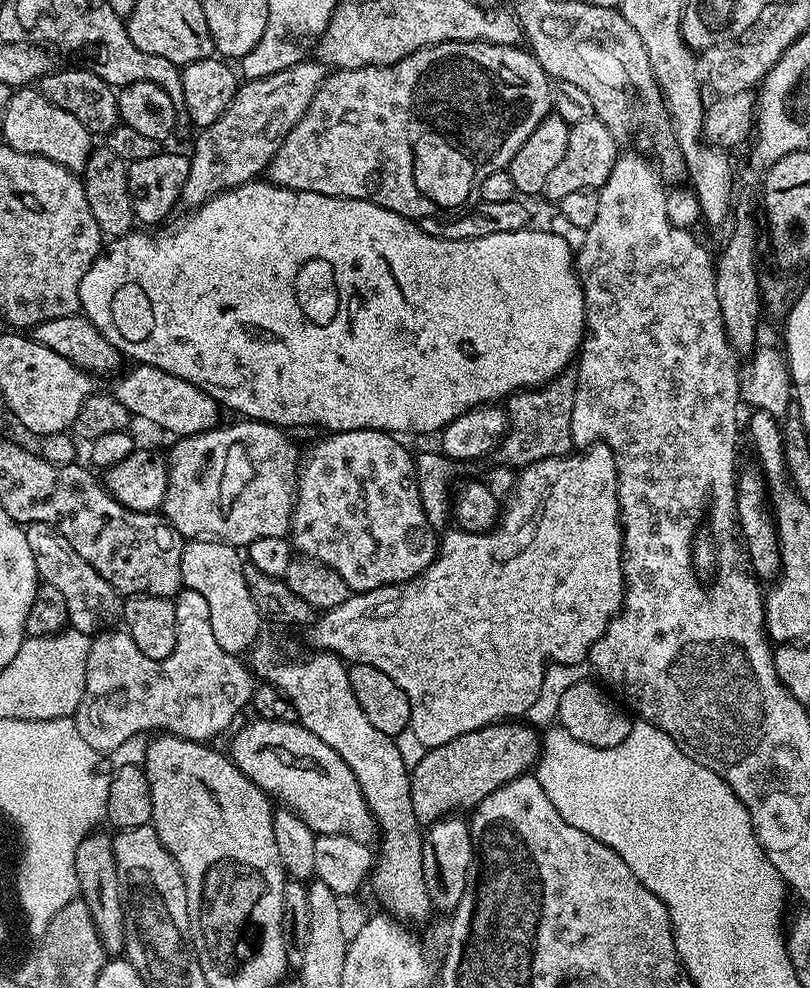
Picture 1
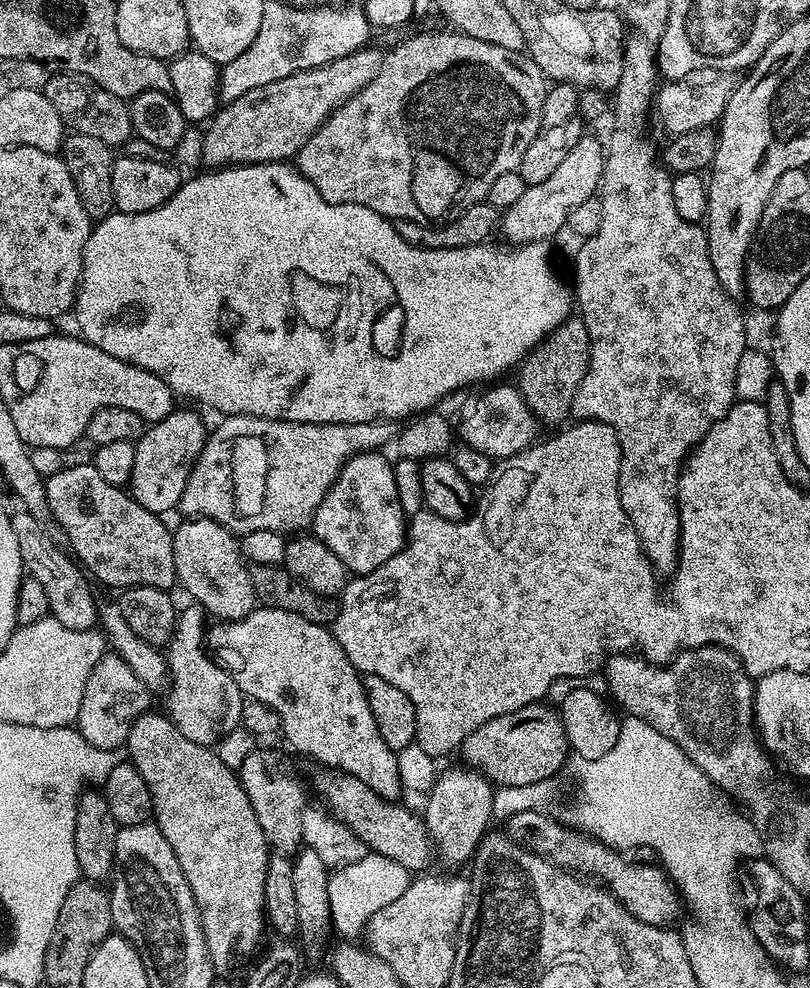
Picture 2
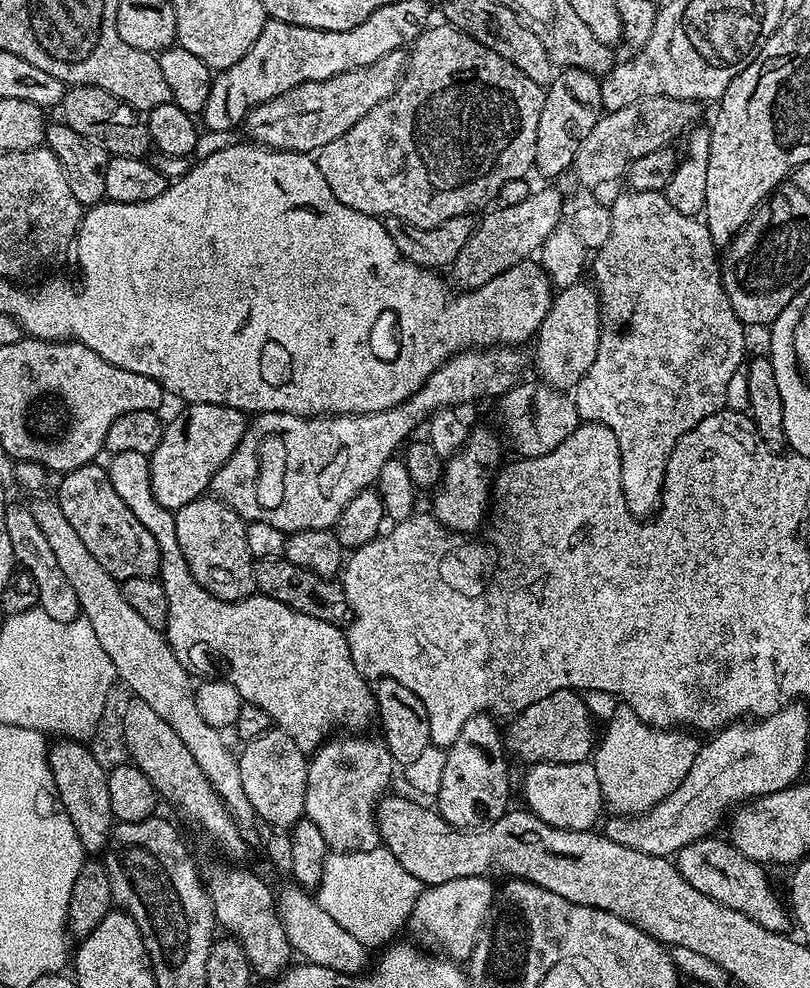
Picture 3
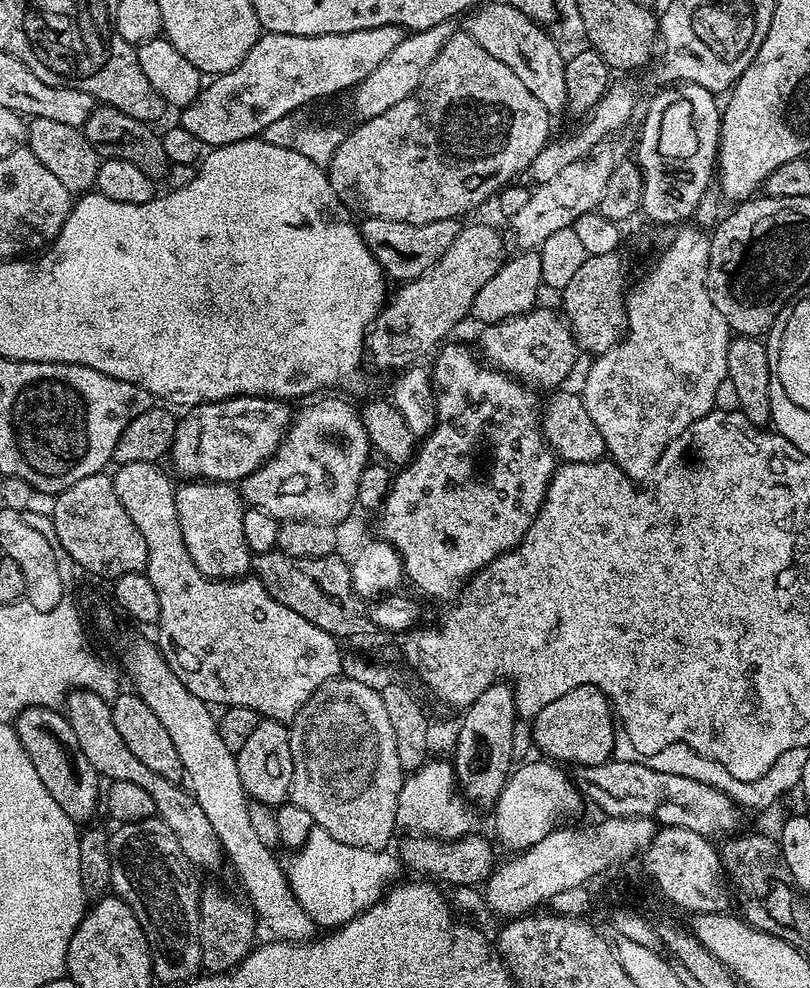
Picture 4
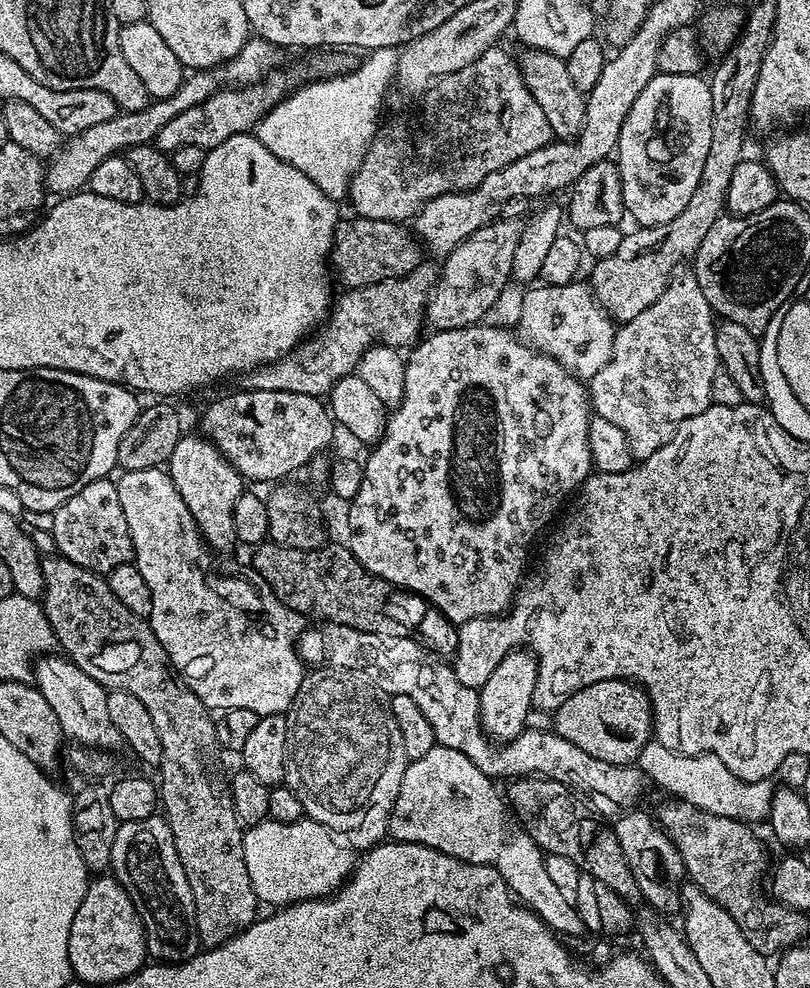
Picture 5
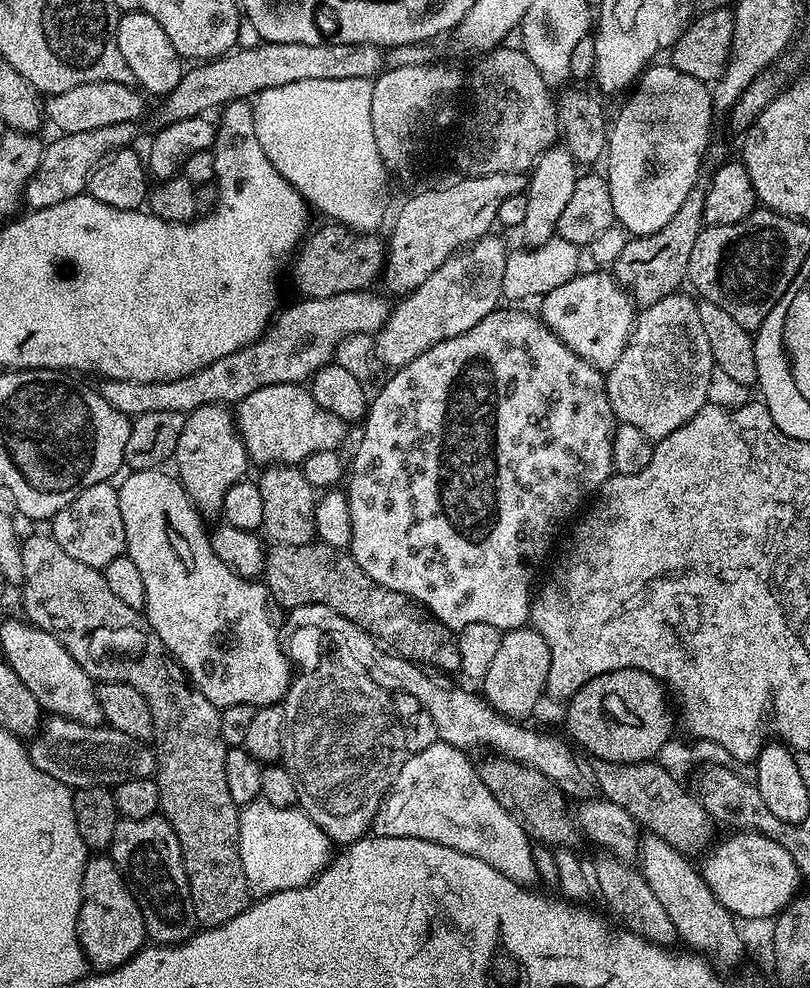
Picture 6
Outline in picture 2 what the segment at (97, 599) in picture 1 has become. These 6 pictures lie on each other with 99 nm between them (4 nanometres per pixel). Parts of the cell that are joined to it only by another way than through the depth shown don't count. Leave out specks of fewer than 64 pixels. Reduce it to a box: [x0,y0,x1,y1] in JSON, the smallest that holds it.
[11,510,98,630]

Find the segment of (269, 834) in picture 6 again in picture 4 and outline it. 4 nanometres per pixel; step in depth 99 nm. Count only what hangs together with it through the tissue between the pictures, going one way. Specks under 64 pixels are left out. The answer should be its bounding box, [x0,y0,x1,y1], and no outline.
[286,826,398,928]

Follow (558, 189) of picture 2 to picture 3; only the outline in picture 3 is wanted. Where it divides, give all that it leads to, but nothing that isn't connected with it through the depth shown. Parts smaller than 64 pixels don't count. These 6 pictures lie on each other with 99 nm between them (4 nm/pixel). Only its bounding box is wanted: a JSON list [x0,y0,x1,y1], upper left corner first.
[450,188,561,290]

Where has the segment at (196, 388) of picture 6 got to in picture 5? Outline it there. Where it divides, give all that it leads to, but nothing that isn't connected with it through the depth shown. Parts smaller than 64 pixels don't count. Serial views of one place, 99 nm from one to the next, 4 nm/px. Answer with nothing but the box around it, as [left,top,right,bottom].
[239,262,437,397]

